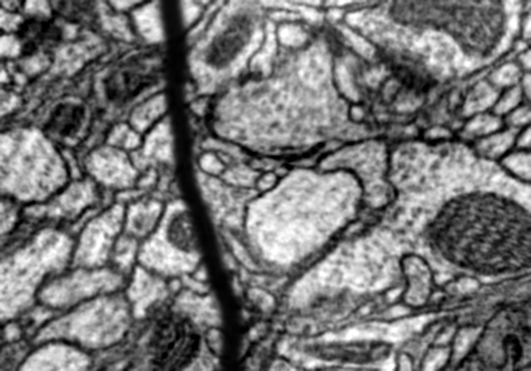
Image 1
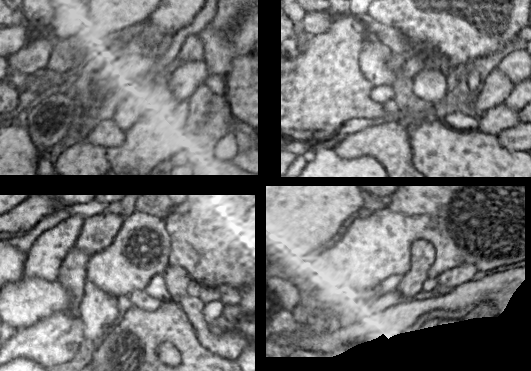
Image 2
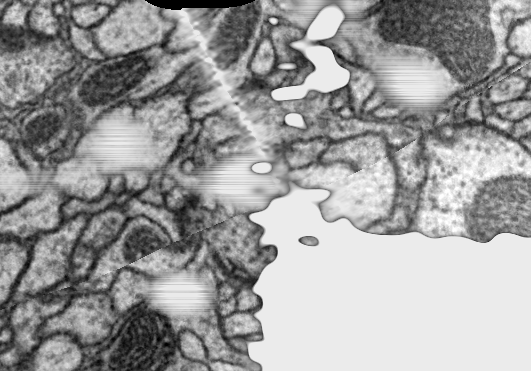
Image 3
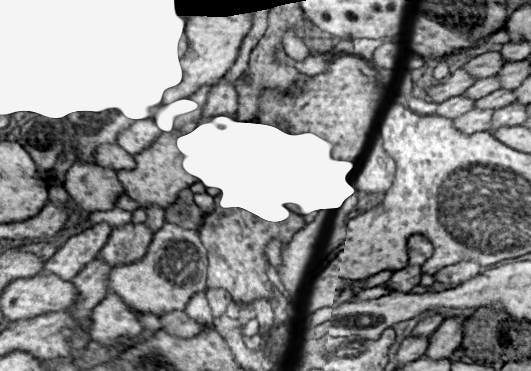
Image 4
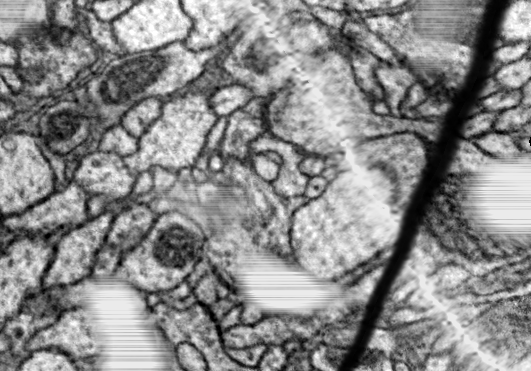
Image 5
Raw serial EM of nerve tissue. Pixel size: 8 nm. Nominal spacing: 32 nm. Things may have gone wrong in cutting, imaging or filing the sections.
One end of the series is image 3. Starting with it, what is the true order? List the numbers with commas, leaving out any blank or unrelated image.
3, 5, 1, 2, 4

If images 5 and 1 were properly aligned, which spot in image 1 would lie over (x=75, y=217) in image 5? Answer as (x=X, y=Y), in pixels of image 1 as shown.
(x=94, y=204)

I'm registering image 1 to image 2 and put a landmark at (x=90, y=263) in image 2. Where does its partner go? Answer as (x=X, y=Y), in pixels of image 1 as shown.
(x=138, y=249)

